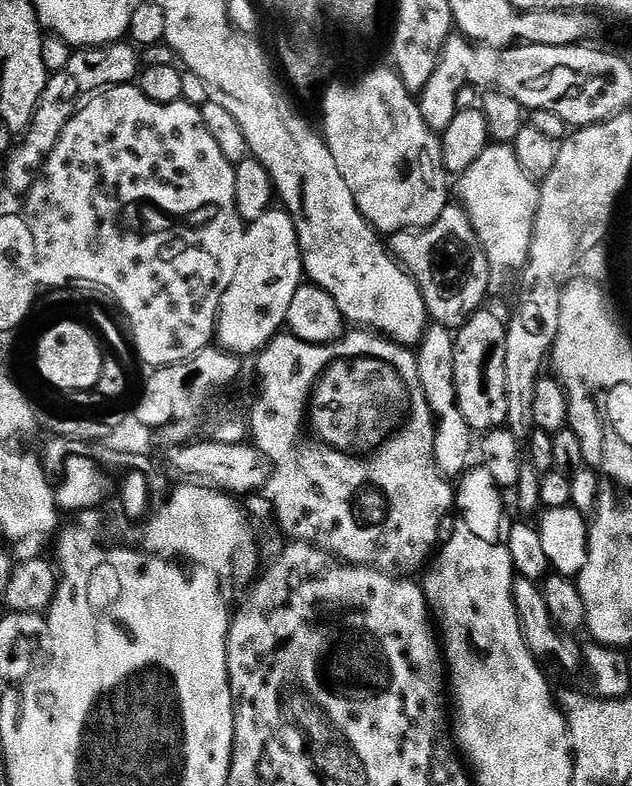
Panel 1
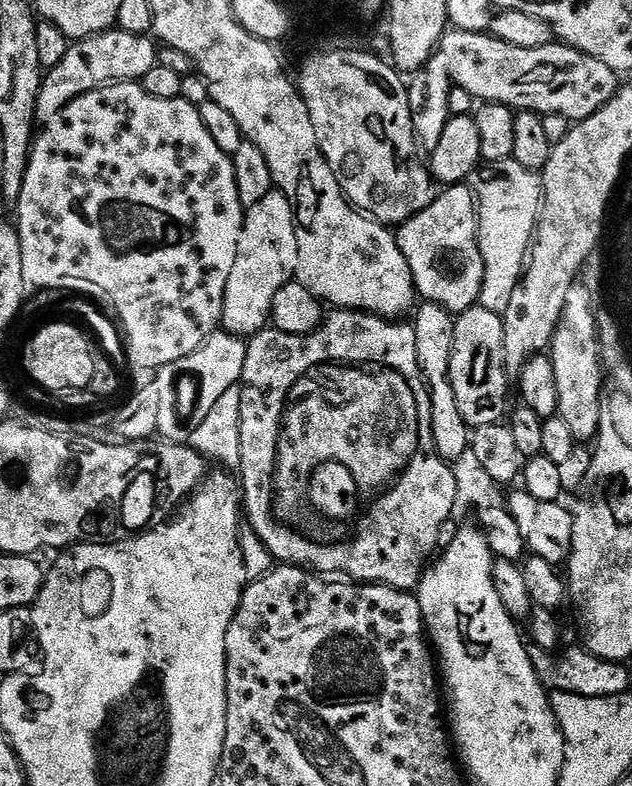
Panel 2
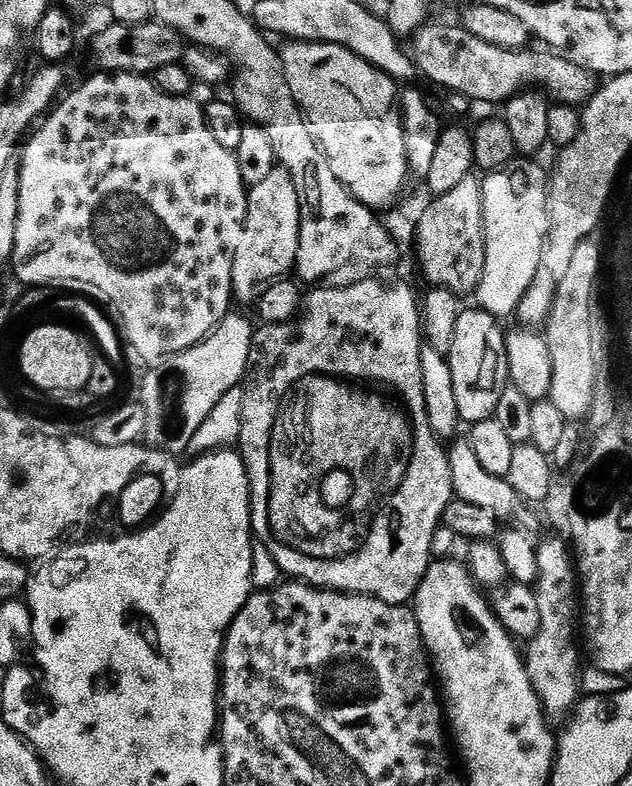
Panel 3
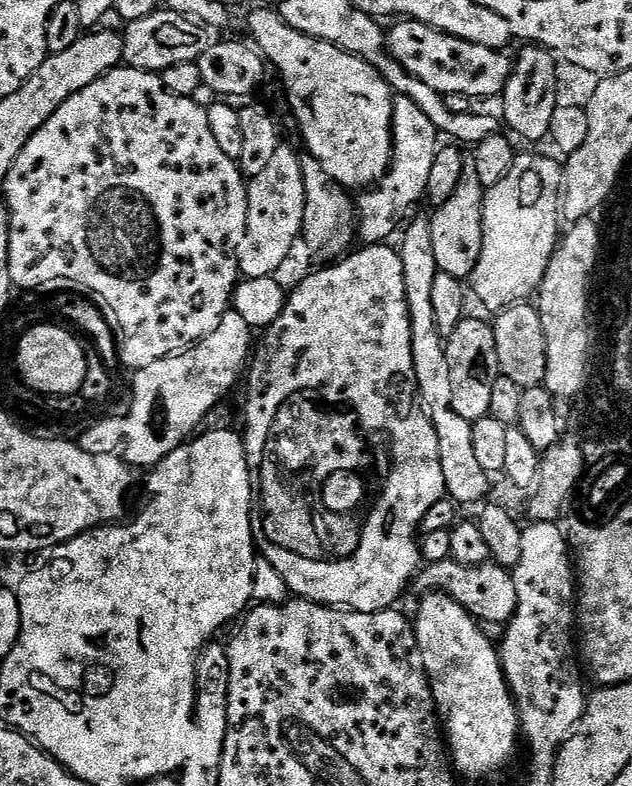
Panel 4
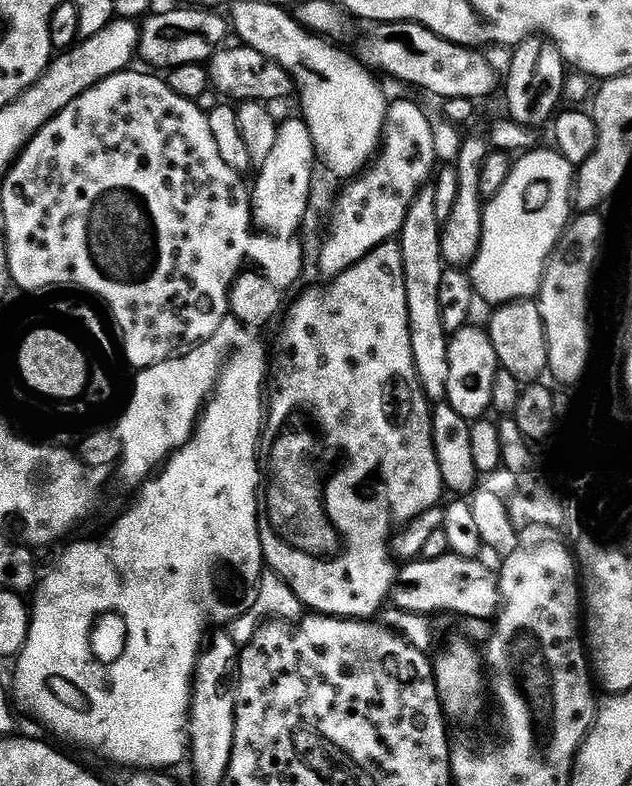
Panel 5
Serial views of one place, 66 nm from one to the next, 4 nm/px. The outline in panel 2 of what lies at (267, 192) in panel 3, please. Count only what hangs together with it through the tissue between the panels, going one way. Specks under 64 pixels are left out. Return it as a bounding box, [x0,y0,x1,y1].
[223,190,298,338]

